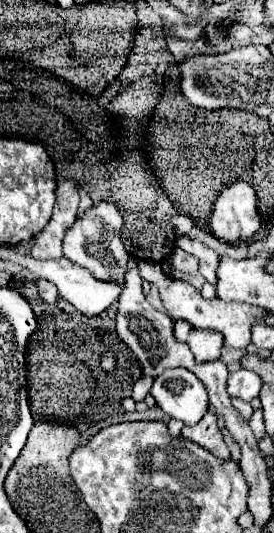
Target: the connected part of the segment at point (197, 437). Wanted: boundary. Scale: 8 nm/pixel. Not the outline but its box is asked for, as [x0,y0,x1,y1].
[181,411,229,459]

